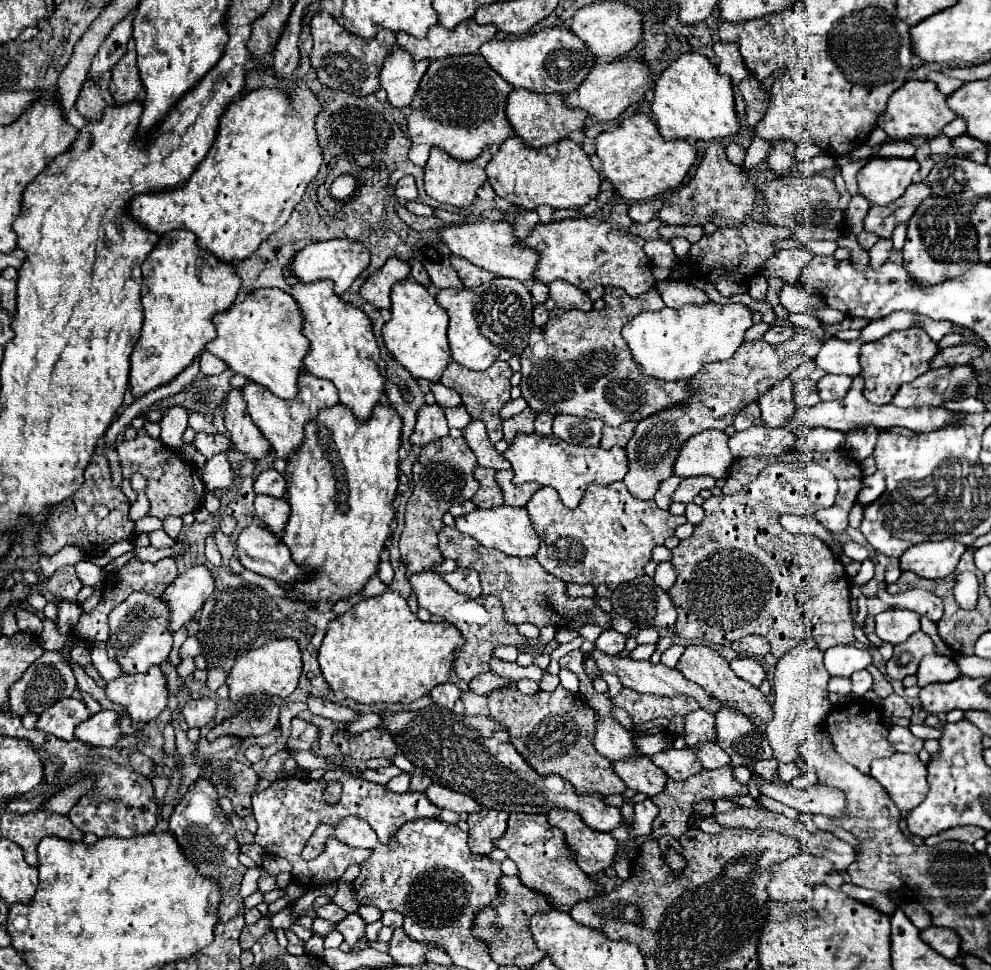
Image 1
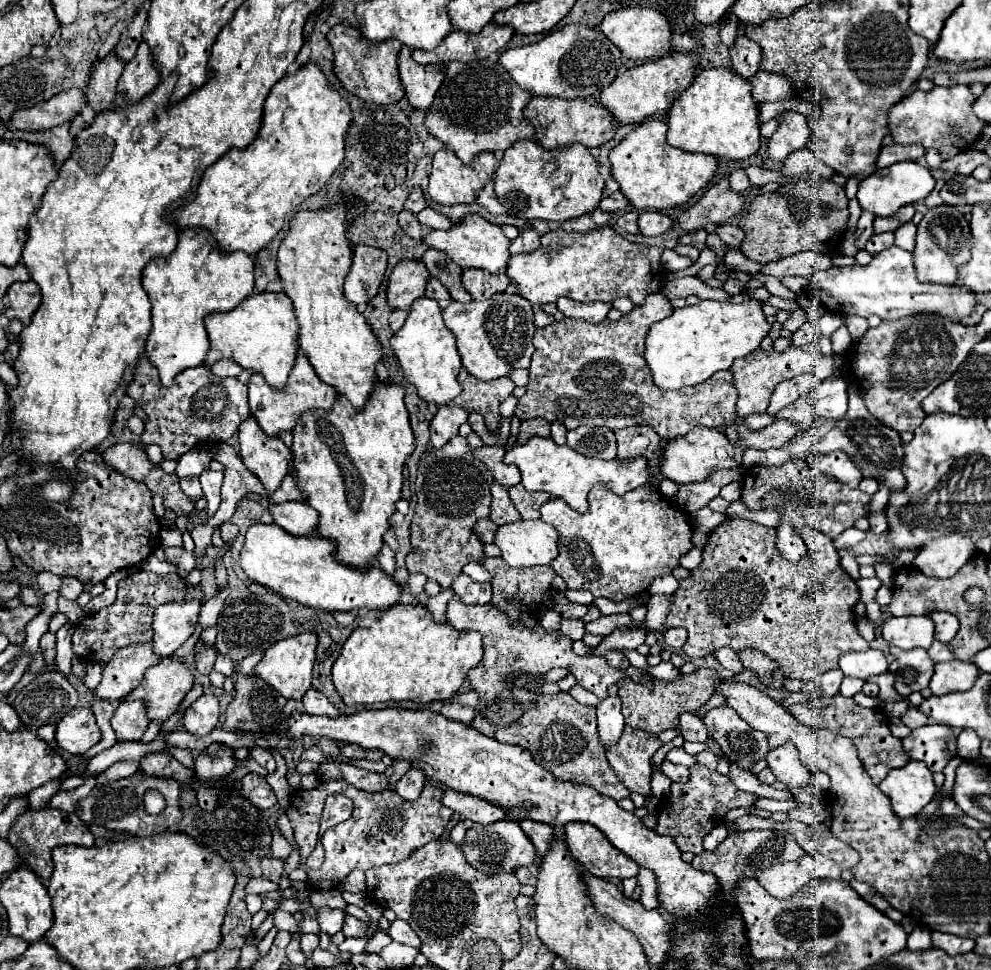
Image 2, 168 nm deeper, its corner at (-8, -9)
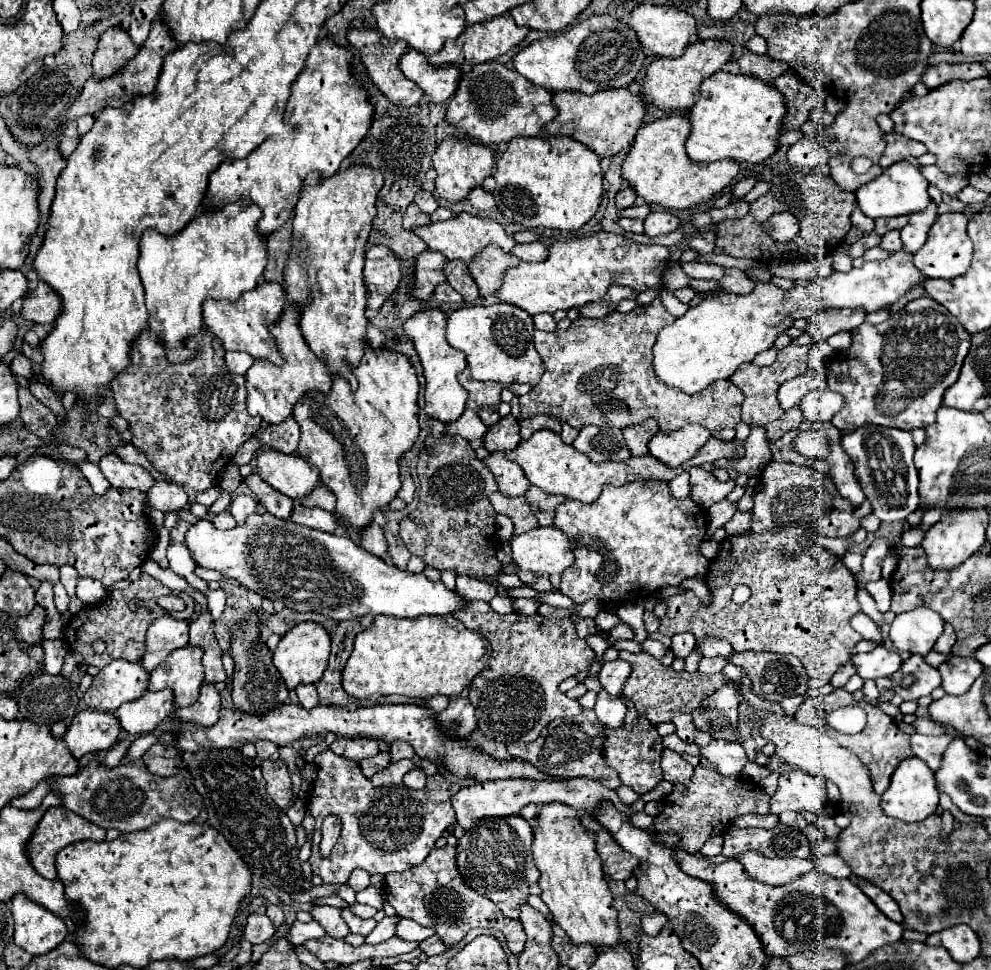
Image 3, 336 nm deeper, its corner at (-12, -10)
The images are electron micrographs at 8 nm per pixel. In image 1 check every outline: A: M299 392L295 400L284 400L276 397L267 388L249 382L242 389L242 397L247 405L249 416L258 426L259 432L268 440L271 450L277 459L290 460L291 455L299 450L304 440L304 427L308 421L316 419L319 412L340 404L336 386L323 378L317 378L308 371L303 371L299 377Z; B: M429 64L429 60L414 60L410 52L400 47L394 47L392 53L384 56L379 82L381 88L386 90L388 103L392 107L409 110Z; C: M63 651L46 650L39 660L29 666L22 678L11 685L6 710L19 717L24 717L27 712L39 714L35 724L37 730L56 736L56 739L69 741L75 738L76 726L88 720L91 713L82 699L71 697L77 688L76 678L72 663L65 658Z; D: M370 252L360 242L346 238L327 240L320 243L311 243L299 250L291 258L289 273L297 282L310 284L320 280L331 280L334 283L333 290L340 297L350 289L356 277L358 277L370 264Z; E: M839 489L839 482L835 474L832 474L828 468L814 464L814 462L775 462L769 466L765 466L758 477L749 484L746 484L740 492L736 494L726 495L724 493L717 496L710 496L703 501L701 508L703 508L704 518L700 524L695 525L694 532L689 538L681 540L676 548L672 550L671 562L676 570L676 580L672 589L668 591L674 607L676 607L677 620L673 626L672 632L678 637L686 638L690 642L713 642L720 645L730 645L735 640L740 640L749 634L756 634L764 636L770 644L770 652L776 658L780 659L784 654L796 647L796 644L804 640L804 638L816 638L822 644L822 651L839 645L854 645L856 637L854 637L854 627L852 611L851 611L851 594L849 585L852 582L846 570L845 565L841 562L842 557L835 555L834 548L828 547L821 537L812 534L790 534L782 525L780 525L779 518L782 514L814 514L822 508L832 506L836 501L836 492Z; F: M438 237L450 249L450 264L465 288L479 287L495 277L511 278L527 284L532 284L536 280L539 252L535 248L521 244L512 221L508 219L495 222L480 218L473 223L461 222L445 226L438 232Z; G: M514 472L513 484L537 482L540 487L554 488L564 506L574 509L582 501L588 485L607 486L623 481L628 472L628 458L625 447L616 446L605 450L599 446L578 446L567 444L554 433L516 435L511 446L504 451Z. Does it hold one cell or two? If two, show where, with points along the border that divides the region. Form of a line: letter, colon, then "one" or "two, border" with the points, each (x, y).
A: one
B: one
C: two, border (71, 697), (58, 700), (39, 714)
D: one
E: one
F: two, border (451, 255), (464, 257), (471, 263), (487, 269), (495, 276)
G: one

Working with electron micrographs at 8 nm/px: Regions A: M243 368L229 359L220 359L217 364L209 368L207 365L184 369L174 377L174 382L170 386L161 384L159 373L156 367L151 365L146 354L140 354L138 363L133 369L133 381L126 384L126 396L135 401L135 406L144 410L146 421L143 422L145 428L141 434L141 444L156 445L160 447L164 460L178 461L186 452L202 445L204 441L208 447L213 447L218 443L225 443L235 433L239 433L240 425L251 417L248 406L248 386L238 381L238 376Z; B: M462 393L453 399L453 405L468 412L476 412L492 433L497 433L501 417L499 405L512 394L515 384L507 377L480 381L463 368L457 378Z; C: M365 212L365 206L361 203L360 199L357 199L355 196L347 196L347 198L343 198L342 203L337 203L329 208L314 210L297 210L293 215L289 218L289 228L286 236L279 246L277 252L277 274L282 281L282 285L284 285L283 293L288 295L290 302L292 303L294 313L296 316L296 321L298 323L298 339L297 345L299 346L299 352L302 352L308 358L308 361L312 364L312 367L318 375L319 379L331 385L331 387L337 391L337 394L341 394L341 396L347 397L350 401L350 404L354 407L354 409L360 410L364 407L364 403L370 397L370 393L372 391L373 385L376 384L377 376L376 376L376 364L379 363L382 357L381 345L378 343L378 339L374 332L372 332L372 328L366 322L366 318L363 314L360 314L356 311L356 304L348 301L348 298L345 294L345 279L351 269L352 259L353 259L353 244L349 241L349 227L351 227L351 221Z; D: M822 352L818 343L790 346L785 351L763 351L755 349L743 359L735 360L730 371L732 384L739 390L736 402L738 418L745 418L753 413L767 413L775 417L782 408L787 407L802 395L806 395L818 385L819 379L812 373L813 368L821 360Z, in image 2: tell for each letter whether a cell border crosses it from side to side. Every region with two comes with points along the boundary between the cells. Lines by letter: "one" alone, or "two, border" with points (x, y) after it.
A: two, border (211, 368), (211, 372), (217, 376), (234, 376), (236, 378)
B: one
C: one
D: two, border (811, 372), (797, 374), (792, 378), (782, 380), (769, 396), (766, 407), (767, 412)

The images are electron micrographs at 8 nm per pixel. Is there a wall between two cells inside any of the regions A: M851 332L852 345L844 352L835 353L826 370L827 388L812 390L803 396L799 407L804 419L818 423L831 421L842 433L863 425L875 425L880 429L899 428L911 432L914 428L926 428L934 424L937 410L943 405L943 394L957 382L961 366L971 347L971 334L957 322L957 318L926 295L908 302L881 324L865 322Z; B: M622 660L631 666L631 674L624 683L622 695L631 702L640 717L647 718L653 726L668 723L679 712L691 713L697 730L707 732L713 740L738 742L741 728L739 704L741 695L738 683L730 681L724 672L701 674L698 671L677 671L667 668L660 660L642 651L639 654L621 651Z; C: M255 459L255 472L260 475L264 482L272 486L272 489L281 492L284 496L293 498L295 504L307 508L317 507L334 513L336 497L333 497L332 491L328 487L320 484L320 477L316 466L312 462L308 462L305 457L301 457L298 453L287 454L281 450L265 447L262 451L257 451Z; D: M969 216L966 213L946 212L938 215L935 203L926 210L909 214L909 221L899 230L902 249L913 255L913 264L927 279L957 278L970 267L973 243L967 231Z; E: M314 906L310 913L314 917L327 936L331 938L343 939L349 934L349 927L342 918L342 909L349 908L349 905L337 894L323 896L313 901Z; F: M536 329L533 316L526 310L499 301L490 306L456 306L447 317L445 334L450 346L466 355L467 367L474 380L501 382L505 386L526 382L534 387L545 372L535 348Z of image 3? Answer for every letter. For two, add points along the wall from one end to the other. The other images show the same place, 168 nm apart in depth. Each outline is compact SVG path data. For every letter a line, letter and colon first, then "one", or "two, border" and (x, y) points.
A: two, border (827, 387), (838, 391), (845, 400), (842, 407), (831, 420)
B: two, border (730, 681), (722, 688), (711, 693), (698, 708), (690, 712)
C: two, border (320, 484), (307, 492), (294, 499)
D: two, border (939, 215), (927, 229), (923, 244), (912, 254)
E: two, border (314, 905), (327, 904), (341, 909)
F: one

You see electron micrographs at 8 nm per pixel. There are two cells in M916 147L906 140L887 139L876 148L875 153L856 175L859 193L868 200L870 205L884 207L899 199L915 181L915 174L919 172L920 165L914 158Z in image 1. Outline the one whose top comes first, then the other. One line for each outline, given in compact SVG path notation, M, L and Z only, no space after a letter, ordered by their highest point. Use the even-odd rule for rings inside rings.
M887 139L886 142L880 144L879 148L876 148L875 154L880 157L890 158L914 158L916 147L906 140L893 140Z
M874 153L856 175L859 193L870 205L884 207L907 191L919 169L915 158L885 158Z

